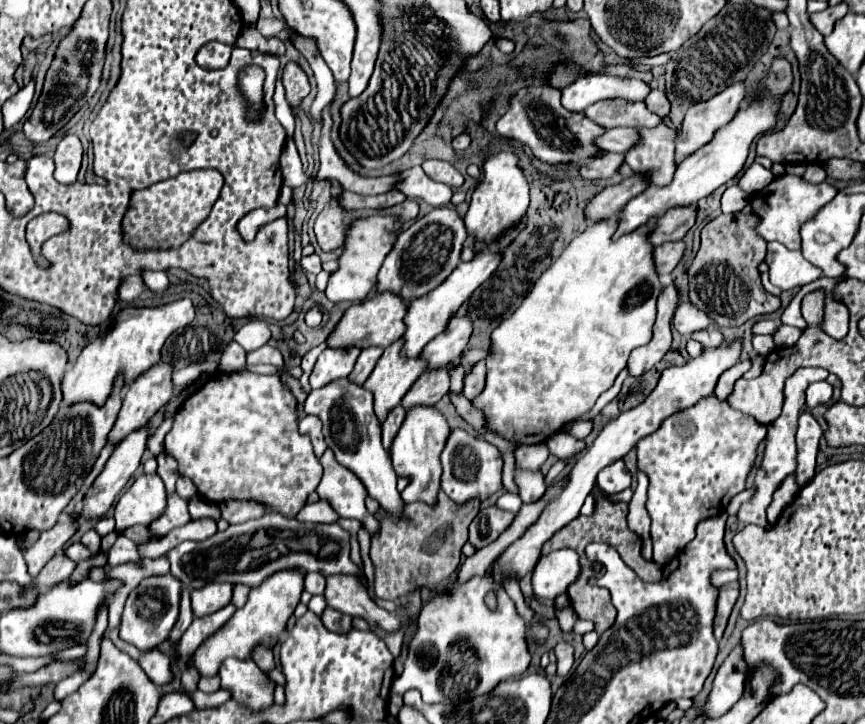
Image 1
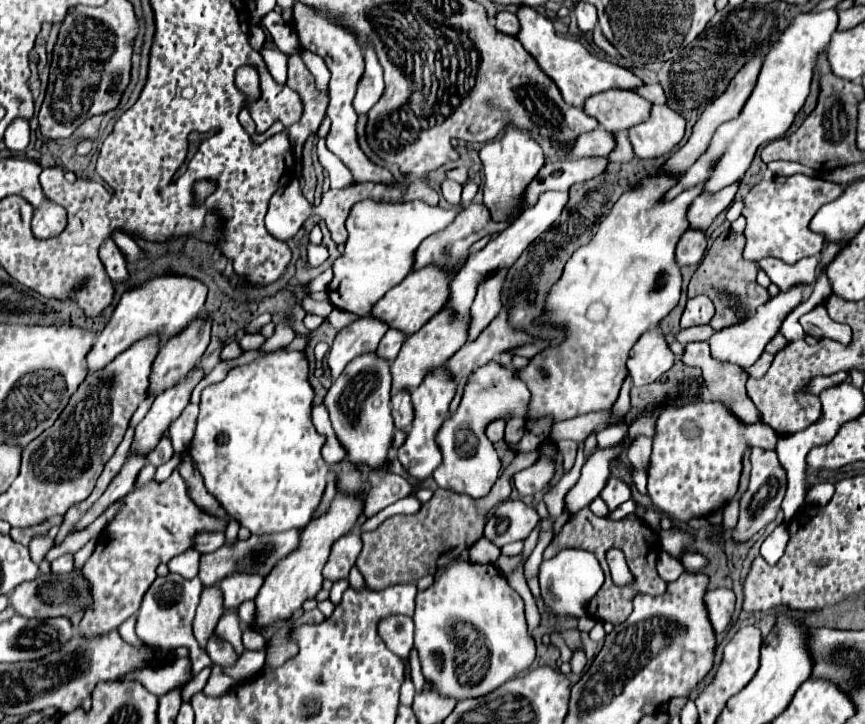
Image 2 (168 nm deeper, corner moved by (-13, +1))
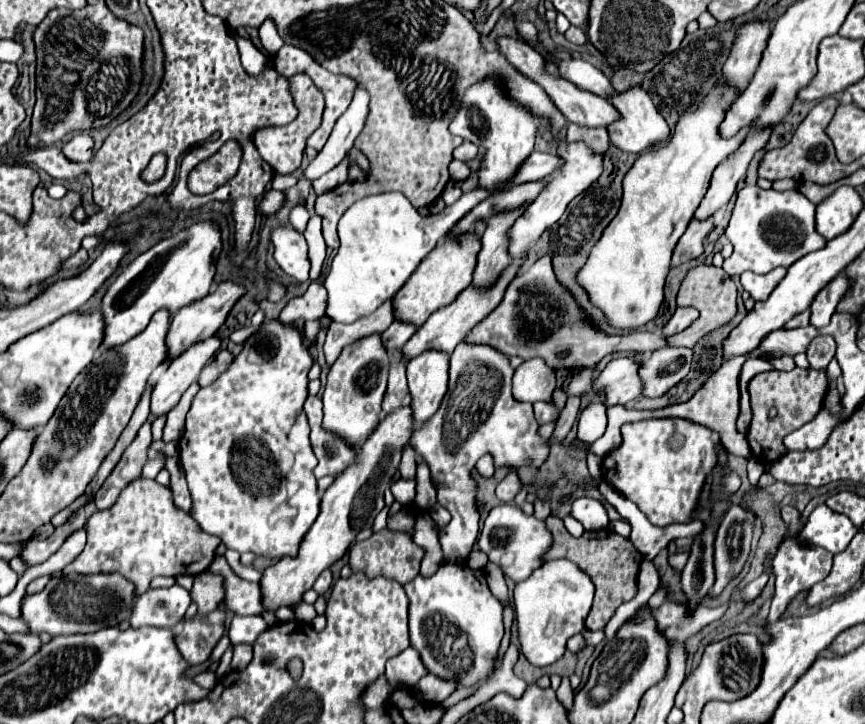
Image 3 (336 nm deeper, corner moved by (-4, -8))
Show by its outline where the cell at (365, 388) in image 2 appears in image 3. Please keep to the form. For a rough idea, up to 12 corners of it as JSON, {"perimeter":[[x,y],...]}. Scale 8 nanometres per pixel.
{"perimeter":[[344,347],[322,395],[324,429],[358,447],[378,425],[388,351]]}

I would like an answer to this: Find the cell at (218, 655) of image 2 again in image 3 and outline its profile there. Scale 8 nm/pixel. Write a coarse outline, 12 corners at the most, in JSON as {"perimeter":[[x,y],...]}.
{"perimeter":[[216,609],[182,619],[174,643],[188,663],[210,659],[224,635]]}

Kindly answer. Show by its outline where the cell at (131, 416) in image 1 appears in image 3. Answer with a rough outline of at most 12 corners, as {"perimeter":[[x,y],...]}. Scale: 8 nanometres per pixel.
{"perimeter":[[234,281],[182,307],[166,337],[168,357],[214,335],[246,293]]}

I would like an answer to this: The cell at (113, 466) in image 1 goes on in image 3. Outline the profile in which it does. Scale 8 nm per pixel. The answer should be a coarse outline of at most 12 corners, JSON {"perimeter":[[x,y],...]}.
{"perimeter":[[222,339],[192,343],[152,391],[152,413],[168,413]]}

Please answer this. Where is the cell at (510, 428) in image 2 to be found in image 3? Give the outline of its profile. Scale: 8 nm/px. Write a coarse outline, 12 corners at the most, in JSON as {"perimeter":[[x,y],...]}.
{"perimeter":[[514,469],[496,487],[496,497],[502,503],[512,503],[522,489]]}

